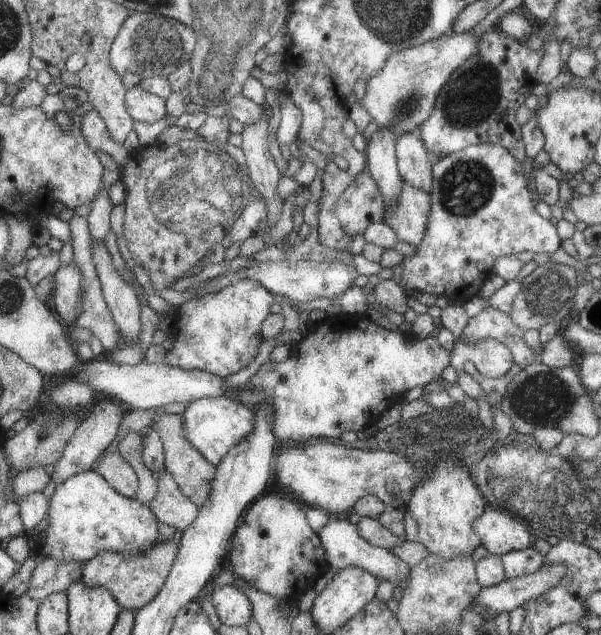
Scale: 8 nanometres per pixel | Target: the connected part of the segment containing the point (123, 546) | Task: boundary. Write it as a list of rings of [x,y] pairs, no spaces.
[[[96,469],[87,470],[55,487],[55,492],[50,499],[50,512],[48,513],[49,525],[45,530],[46,540],[42,547],[40,557],[55,558],[59,562],[86,563],[103,552],[123,552],[134,554],[145,551],[157,542],[157,521],[150,507],[128,498],[120,493],[109,483],[109,480]]]

